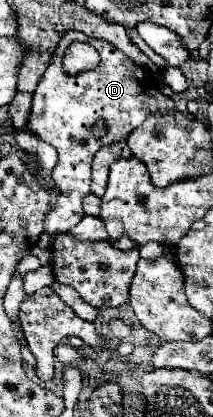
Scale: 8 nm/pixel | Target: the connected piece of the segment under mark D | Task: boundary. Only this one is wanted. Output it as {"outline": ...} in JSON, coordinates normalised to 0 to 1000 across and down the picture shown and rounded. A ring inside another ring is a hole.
{"outline":[[[371,74],[296,79],[296,94],[277,98],[239,137],[239,151],[164,213],[146,281],[127,295],[136,314],[202,329],[277,367],[277,386],[249,405],[249,434],[277,453],[277,472],[258,492],[230,496],[230,511],[211,516],[211,559],[258,564],[258,559],[324,554],[390,525],[399,511],[380,496],[380,477],[390,468],[427,463],[418,458],[427,386],[446,367],[493,348],[596,333],[634,305],[653,305],[709,271],[737,271],[737,266],[765,276],[822,266],[822,242],[746,218],[737,194],[681,161],[596,141],[577,122],[559,122],[549,113],[531,113],[521,103],[484,94],[408,89],[399,79],[371,79]],[[343,98],[427,103],[465,122],[474,151],[427,170],[324,185],[286,165],[286,141],[305,118]],[[455,281],[484,281],[512,300],[512,319],[484,333],[437,333],[418,319],[418,300],[437,300]]]}

